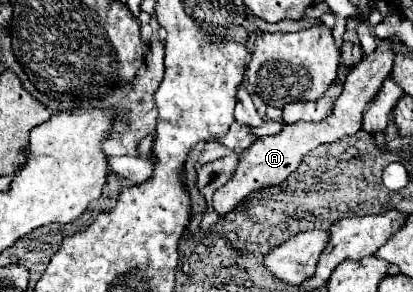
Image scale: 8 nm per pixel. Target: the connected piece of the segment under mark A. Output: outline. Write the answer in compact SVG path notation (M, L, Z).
M379 40L377 50L373 54L365 56L359 64L355 64L349 70L349 74L345 78L347 82L343 84L343 94L335 100L335 108L333 108L333 114L329 118L325 118L321 122L287 124L287 126L283 126L283 130L279 134L265 136L265 138L253 142L247 150L243 150L239 166L235 170L235 176L213 194L213 208L221 216L225 216L239 202L243 202L249 194L253 194L253 192L257 192L261 188L267 188L267 186L281 184L299 166L303 156L309 154L319 144L331 144L335 140L341 140L345 136L351 136L351 134L359 132L361 130L363 108L379 92L383 80L391 74L391 66L393 66L395 54L389 50L389 44L391 44L389 40Z

